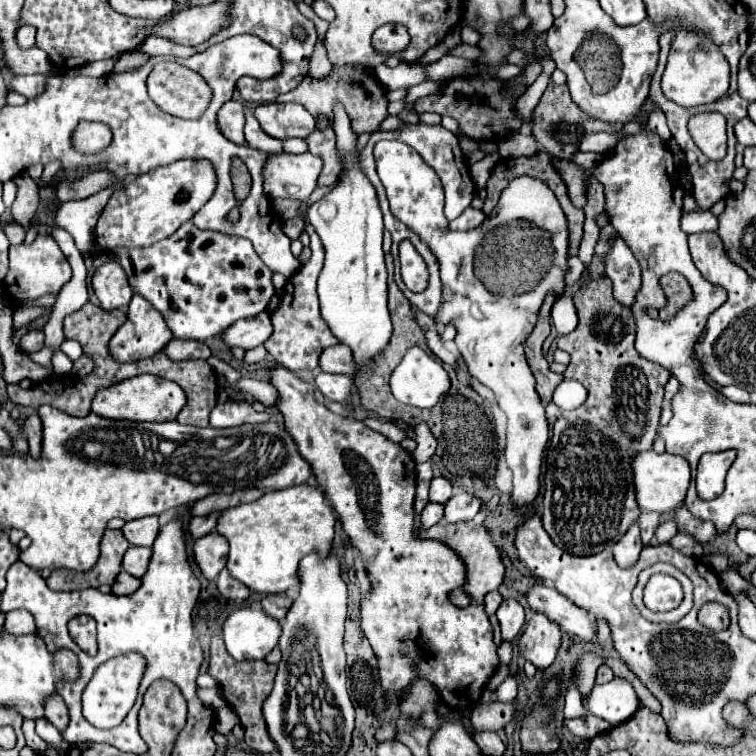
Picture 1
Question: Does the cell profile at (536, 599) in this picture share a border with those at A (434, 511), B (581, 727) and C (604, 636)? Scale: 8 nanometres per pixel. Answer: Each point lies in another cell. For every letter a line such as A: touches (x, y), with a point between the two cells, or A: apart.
A: apart
B: apart
C: touches (596, 635)

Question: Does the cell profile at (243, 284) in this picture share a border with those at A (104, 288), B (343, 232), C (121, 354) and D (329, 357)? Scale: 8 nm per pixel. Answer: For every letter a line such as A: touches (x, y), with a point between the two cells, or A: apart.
A: touches (126, 276)
B: apart
C: touches (157, 311)
D: apart

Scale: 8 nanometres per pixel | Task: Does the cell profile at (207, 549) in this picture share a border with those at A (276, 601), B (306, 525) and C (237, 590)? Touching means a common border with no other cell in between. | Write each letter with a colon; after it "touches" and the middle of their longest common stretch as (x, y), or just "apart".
A: apart
B: touches (226, 542)
C: touches (219, 573)

